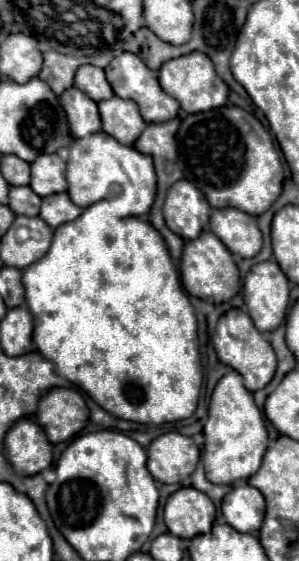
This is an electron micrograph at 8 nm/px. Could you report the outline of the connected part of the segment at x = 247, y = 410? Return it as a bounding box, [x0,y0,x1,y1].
[204,372,268,484]

